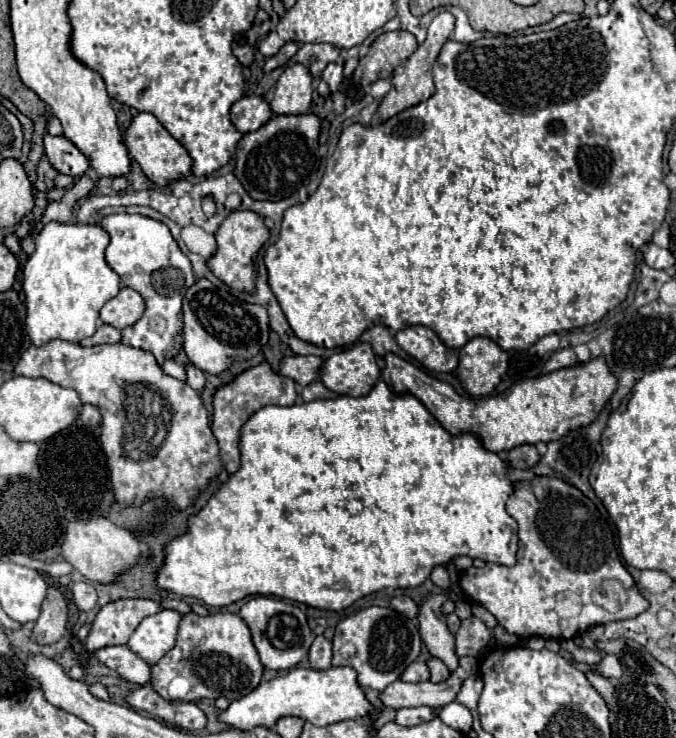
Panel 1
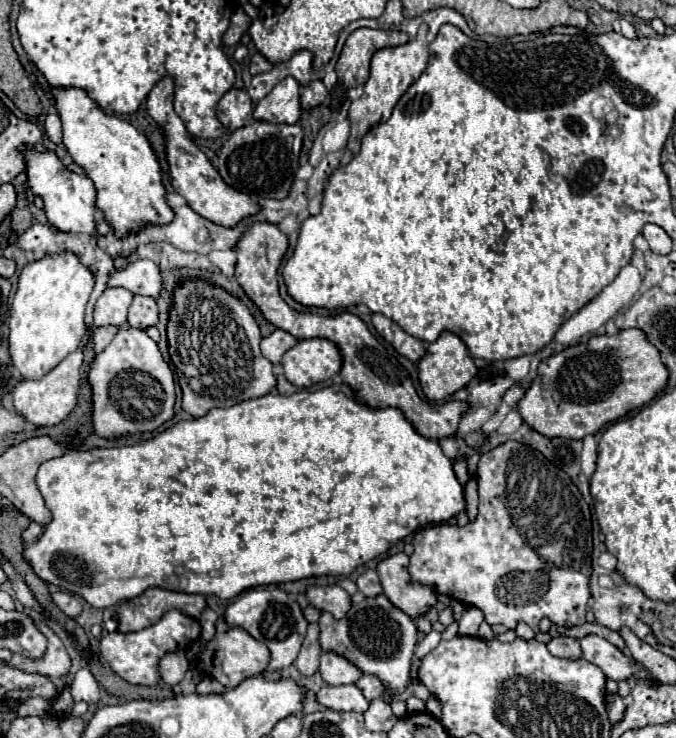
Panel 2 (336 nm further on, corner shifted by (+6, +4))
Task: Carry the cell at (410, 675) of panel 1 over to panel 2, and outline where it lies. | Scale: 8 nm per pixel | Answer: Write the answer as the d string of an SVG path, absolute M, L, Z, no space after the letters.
M361 676L357 680L357 686L363 690L365 698L367 700L375 700L375 698L383 698L383 692L385 692L385 684L381 684L381 680L377 680L377 676Z

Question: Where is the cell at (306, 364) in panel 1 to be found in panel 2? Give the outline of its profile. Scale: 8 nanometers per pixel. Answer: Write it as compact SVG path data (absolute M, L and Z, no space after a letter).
M275 330L271 336L263 338L261 340L261 352L267 360L271 360L273 364L279 364L281 362L281 356L293 348L297 344L297 338L291 336L289 332L285 330Z

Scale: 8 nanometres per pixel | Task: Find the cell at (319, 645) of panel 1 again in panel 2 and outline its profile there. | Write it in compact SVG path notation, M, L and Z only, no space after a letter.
M309 624L305 642L301 646L301 652L295 660L297 670L303 676L313 676L319 670L319 656L321 656L321 646L319 646L319 626L317 624Z

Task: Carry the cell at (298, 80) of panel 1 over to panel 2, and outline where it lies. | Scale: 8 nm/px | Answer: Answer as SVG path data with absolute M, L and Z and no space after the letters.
M293 76L283 78L257 106L253 116L263 122L297 124L301 116L299 84Z

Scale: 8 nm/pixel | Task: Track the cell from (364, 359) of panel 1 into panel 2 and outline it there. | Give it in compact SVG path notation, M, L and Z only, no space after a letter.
M325 338L301 340L297 346L285 352L283 356L285 378L299 386L309 388L311 384L329 380L331 376L341 372L343 356L339 348Z

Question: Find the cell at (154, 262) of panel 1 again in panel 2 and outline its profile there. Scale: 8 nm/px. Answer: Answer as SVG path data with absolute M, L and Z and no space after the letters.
M43 148L27 150L27 176L29 176L31 192L43 198L47 218L57 230L97 236L97 224L95 224L97 192L95 192L95 184L87 176L69 172L53 152L47 152Z

